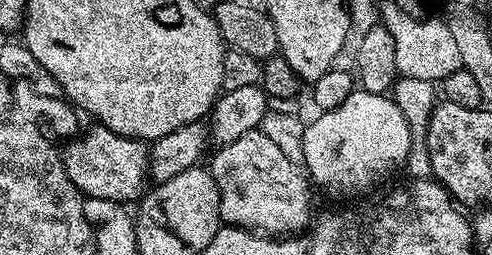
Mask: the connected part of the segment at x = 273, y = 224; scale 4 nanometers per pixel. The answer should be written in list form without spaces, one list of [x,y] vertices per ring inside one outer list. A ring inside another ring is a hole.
[[[258,129],[243,133],[243,137],[218,146],[216,150],[212,152],[211,170],[221,198],[221,217],[226,224],[269,237],[285,237],[300,232],[297,230],[310,222],[310,180],[302,168],[287,161],[283,149],[279,149],[271,137]]]

